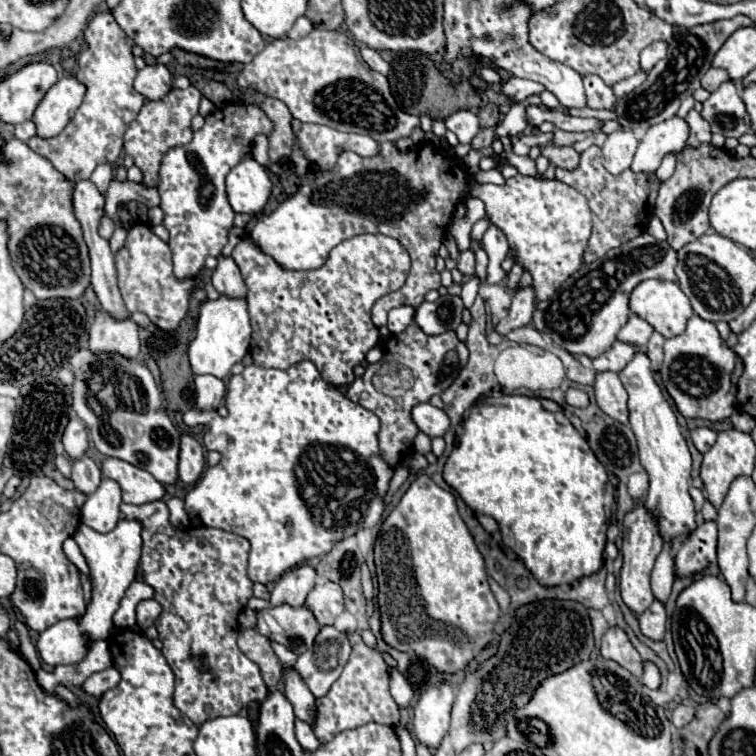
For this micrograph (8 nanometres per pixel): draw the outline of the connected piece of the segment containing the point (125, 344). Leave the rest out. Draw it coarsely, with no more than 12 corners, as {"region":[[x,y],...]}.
{"region":[[95,312],[91,352],[139,354],[139,326]]}

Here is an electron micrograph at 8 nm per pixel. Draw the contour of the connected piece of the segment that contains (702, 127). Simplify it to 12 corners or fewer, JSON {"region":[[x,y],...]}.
{"region":[[691,110],[685,120],[691,128],[689,146],[711,142],[711,126]]}

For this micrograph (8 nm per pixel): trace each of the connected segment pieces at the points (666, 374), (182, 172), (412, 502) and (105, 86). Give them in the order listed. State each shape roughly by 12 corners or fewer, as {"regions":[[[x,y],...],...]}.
{"regions":[[[693,314],[661,378],[685,418],[735,412],[739,356]],[[259,106],[205,118],[159,170],[173,274],[227,244],[225,176],[271,132]],[[425,472],[375,544],[381,630],[439,672],[499,604],[453,494]],[[115,18],[85,28],[87,94],[55,138],[27,146],[71,182],[123,150],[145,98]]]}

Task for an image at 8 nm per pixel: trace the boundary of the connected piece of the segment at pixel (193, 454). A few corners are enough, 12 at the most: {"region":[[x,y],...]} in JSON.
{"region":[[181,436],[179,480],[195,484],[205,470],[203,446]]}

